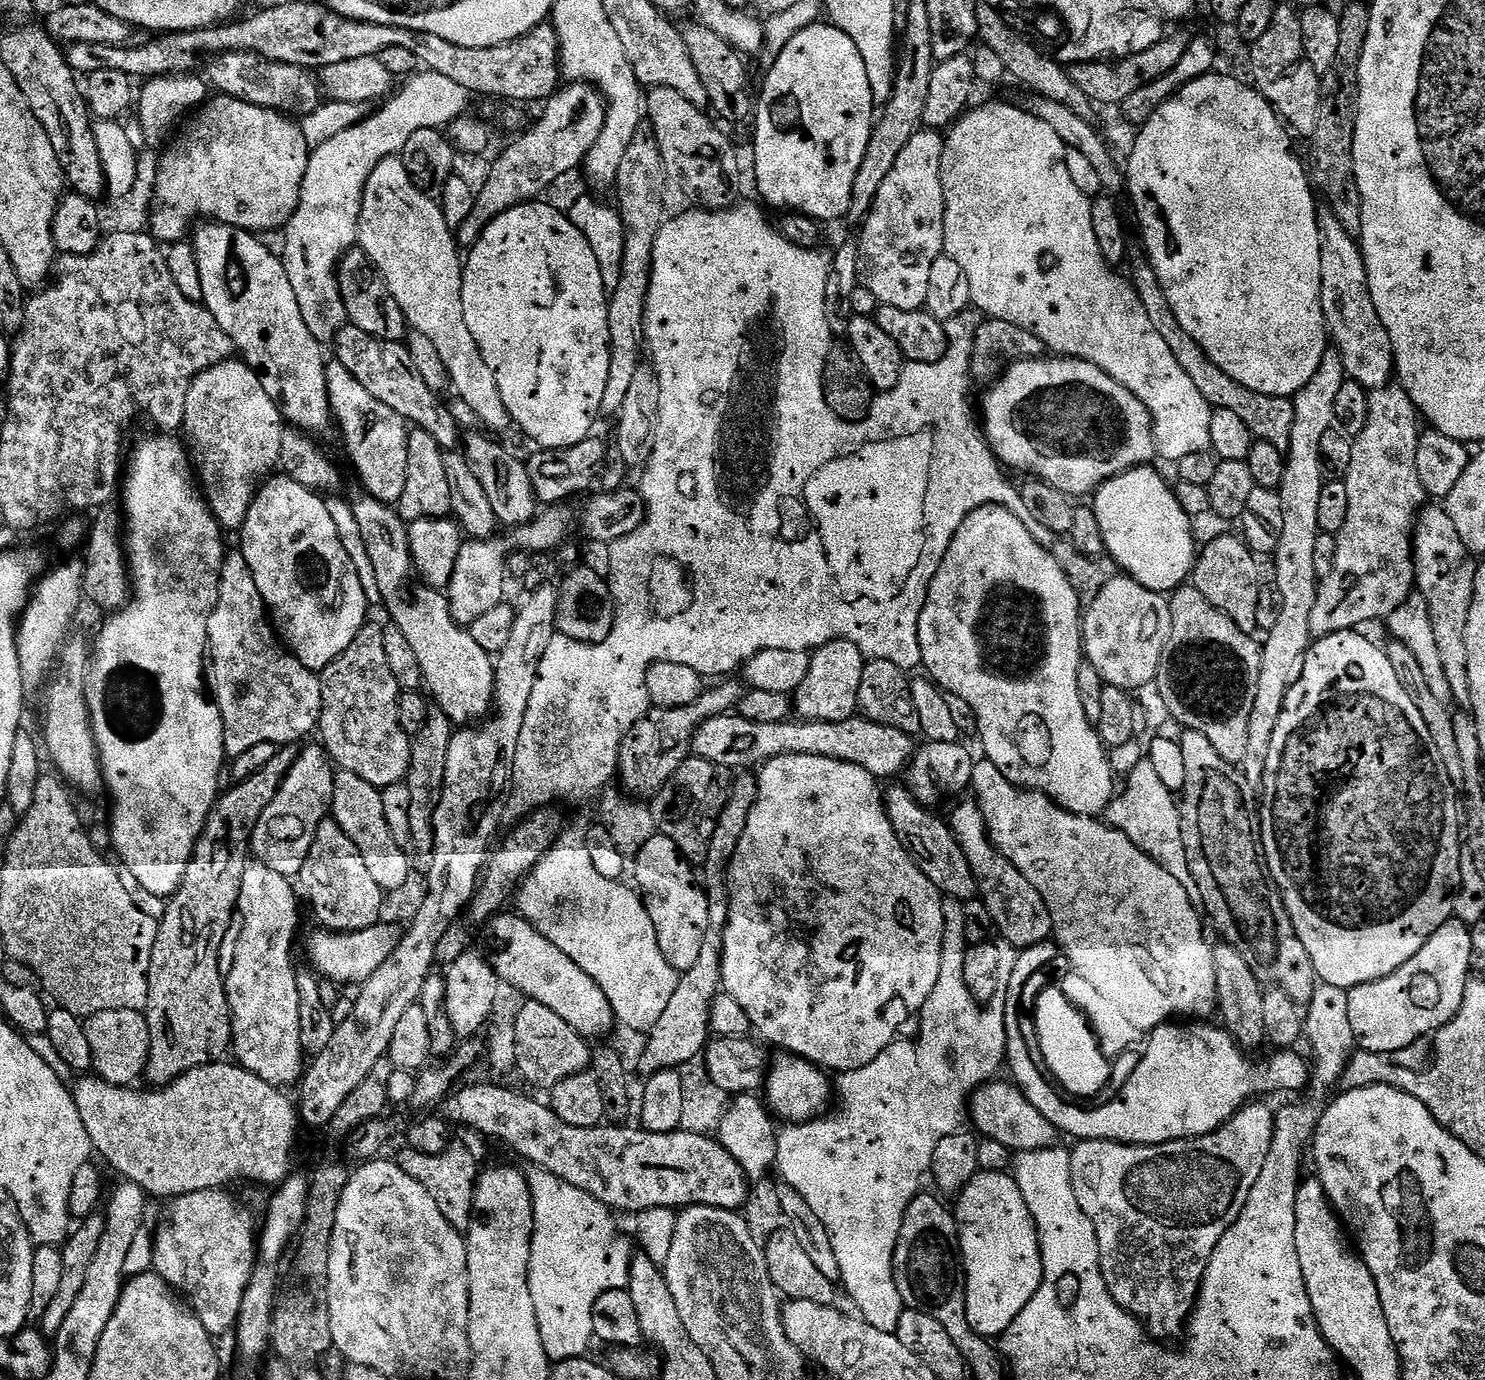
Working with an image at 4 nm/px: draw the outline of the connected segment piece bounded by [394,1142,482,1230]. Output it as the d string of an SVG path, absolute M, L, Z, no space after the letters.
M460 1142L453 1143L451 1148L447 1148L442 1154L418 1154L418 1150L405 1147L404 1152L394 1156L395 1164L414 1182L422 1182L426 1186L426 1194L438 1202L438 1210L450 1222L450 1226L464 1230L472 1221L472 1203L476 1193L476 1182L480 1179L482 1171L481 1165L476 1165L476 1156L468 1148L463 1148Z

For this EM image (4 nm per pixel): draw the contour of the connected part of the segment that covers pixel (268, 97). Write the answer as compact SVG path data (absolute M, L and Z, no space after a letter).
M227 52L211 57L207 64L207 83L221 96L233 96L289 118L306 117L322 102L319 79L307 68L267 60L253 52Z

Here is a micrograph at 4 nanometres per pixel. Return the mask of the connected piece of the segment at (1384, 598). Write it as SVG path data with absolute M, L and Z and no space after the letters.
M1396 387L1377 388L1369 395L1368 421L1352 446L1352 461L1343 477L1346 494L1350 494L1350 514L1346 526L1336 536L1332 572L1319 581L1312 611L1312 631L1320 638L1335 632L1351 632L1359 629L1359 624L1368 624L1371 620L1387 621L1417 587L1414 533L1426 504L1422 478L1418 478L1418 442L1422 428L1416 425L1418 413L1412 397L1403 387Z

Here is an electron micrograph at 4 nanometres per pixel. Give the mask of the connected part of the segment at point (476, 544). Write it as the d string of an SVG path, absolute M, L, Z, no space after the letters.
M501 538L473 540L461 543L458 562L454 564L454 574L446 589L448 605L457 624L467 626L474 618L482 618L486 610L498 606L505 599L504 580L508 576L507 562L510 547Z

